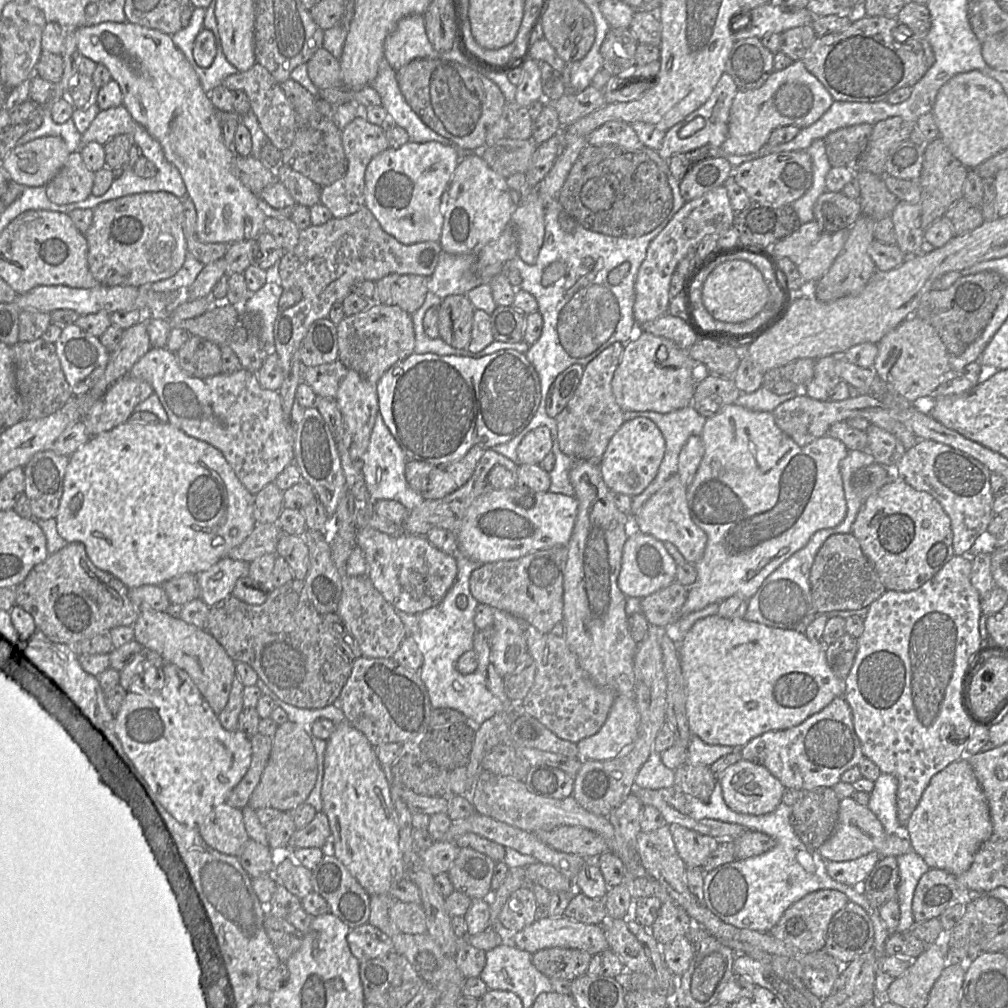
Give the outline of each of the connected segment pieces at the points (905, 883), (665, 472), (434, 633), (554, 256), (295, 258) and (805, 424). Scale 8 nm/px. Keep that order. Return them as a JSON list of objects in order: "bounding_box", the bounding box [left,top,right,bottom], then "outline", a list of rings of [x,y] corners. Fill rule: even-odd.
[{"bounding_box":[896,849,930,932],"outline":[[[913,849],[896,857],[898,864],[897,901],[900,909],[900,919],[897,932],[910,931],[914,925],[912,901],[919,879],[930,867]]]},{"bounding_box":[630,405,707,518],"outline":[[[691,405],[670,413],[637,411],[637,414],[649,418],[657,425],[665,439],[665,454],[651,483],[640,494],[631,496],[630,518],[673,474],[677,473],[678,458],[683,446],[690,436],[701,436],[707,419]]]},{"bounding_box":[413,553,504,726],"outline":[[[461,553],[453,556],[456,558],[458,569],[456,580],[439,604],[420,613],[418,630],[413,637],[423,655],[419,673],[432,708],[455,709],[465,716],[467,722],[479,726],[503,711],[504,704],[489,691],[480,672],[461,674],[456,663],[463,653],[473,649],[473,638],[477,630],[474,616],[479,602],[470,591],[469,579],[472,571],[485,563],[477,563]],[[459,595],[467,597],[467,606],[464,609],[458,608],[456,604]]]},{"bounding_box":[412,148,686,496],"outline":[[[644,148],[644,150],[642,151],[646,153],[647,156],[657,164],[658,168],[666,174],[669,186],[673,194],[673,207],[670,213],[668,214],[668,216],[666,217],[666,219],[657,228],[655,228],[650,233],[640,237],[624,238],[624,237],[612,237],[612,236],[587,230],[577,222],[574,231],[566,232],[561,228],[559,223],[559,215],[562,213],[563,207],[559,200],[555,200],[551,202],[552,204],[548,204],[551,205],[551,207],[546,207],[545,218],[544,218],[545,235],[543,241],[546,239],[546,237],[549,237],[550,242],[548,240],[543,242],[535,264],[529,265],[525,263],[523,260],[519,258],[518,255],[516,255],[512,259],[514,260],[515,264],[518,264],[518,266],[515,268],[519,270],[522,277],[522,282],[519,286],[519,289],[525,290],[535,297],[538,303],[538,312],[541,313],[543,318],[542,333],[536,342],[529,345],[524,340],[515,343],[507,343],[507,342],[494,340],[491,344],[489,344],[480,352],[471,353],[466,348],[456,349],[448,345],[439,337],[432,339],[428,337],[424,331],[423,319],[426,311],[432,306],[439,306],[442,299],[430,291],[427,292],[425,301],[422,304],[422,306],[412,314],[412,321],[413,321],[413,327],[415,332],[414,353],[416,354],[434,353],[438,355],[460,355],[460,356],[467,356],[472,358],[480,358],[485,355],[492,354],[501,349],[514,349],[521,353],[525,353],[527,359],[530,361],[530,363],[534,366],[535,370],[537,371],[540,379],[540,383],[541,383],[540,405],[538,407],[538,410],[534,418],[516,437],[514,437],[512,440],[506,443],[496,445],[492,447],[492,449],[502,454],[503,456],[507,457],[508,459],[512,460],[513,462],[517,463],[518,462],[517,448],[520,442],[522,441],[522,439],[526,436],[526,434],[539,426],[548,427],[550,429],[552,441],[553,441],[552,452],[555,455],[554,467],[549,472],[550,479],[551,479],[549,491],[553,493],[561,493],[564,495],[574,496],[574,488],[569,480],[569,472],[575,460],[573,460],[572,458],[570,458],[560,450],[557,441],[556,419],[550,417],[546,413],[546,397],[547,397],[549,387],[556,379],[556,377],[569,366],[573,364],[581,364],[585,366],[594,357],[596,357],[601,351],[603,351],[606,347],[608,347],[612,343],[616,341],[621,343],[627,343],[636,334],[636,332],[638,331],[638,324],[636,323],[636,320],[634,318],[633,306],[635,302],[635,282],[636,282],[638,270],[646,257],[647,248],[650,242],[667,226],[667,224],[673,218],[675,213],[678,210],[680,210],[680,208],[684,205],[684,203],[686,203],[686,201],[682,198],[680,194],[679,181],[673,177],[673,175],[669,170],[668,160],[665,160],[662,157],[660,157],[660,155],[656,150]],[[556,261],[564,262],[566,264],[566,274],[552,285],[547,287],[542,286],[541,279],[542,279],[542,274],[544,272],[544,269],[548,265]],[[622,263],[629,263],[630,269],[627,275],[625,276],[625,278],[619,284],[611,285],[608,281],[608,274],[614,268],[618,267]]]},{"bounding_box":[274,206,441,420],"outline":[[[366,206],[346,217],[333,217],[322,225],[311,224],[306,229],[300,230],[297,245],[294,249],[286,251],[278,261],[279,283],[283,289],[298,287],[302,291],[302,299],[292,307],[280,312],[274,325],[274,351],[279,357],[283,373],[283,382],[278,391],[286,419],[291,420],[297,388],[303,381],[300,347],[312,323],[328,317],[332,305],[336,302],[343,302],[345,297],[352,292],[355,282],[361,280],[376,282],[389,274],[415,274],[430,277],[436,268],[441,251],[438,241],[424,241],[408,245],[399,242],[383,230],[379,221]]]},{"bounding_box":[772,391,925,450],"outline":[[[800,391],[794,398],[781,403],[772,412],[776,425],[799,446],[806,446],[827,434],[829,428],[837,422],[846,422],[855,417],[862,417],[870,424],[876,425],[893,434],[906,450],[925,439],[918,438],[902,422],[897,420],[889,410],[874,396],[857,394],[842,401],[820,401]]]}]

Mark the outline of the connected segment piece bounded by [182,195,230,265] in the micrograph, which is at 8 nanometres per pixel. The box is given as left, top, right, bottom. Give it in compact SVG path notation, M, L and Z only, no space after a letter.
M188 195L182 199L185 212L185 236L188 254L191 254L204 265L223 258L230 244L200 241L197 234L197 212L195 205Z

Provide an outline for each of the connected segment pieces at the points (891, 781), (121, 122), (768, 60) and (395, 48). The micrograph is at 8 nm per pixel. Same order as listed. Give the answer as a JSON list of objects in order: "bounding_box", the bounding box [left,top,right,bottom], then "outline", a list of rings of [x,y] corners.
[{"bounding_box":[867,772,905,834],"outline":[[[881,772],[874,781],[874,788],[867,805],[881,822],[887,834],[899,832],[905,834],[905,826],[899,823],[897,817],[897,787],[898,781],[893,775]]]},{"bounding_box":[81,104,136,145],"outline":[[[123,104],[108,110],[101,110],[88,129],[81,135],[82,145],[90,142],[105,145],[117,135],[132,135],[136,124]]]},{"bounding_box":[725,38,774,90],"outline":[[[759,38],[736,41],[726,62],[725,72],[734,80],[738,90],[753,90],[761,87],[774,72],[774,54],[764,47]]]},{"bounding_box":[384,14,440,71],"outline":[[[423,14],[403,17],[384,44],[384,58],[395,71],[412,60],[440,55],[428,39]]]}]

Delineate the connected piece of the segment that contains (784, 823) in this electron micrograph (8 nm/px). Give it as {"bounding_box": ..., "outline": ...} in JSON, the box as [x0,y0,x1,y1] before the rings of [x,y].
{"bounding_box":[685,781,883,932],"outline":[[[718,781],[707,802],[688,794],[685,794],[685,799],[688,813],[696,820],[713,819],[740,824],[751,831],[765,833],[776,841],[776,845],[765,853],[743,860],[736,859],[704,873],[704,904],[725,923],[737,928],[768,932],[788,907],[820,889],[834,889],[844,893],[849,901],[860,905],[868,913],[873,925],[876,925],[877,919],[883,921],[878,909],[869,903],[860,888],[864,882],[852,887],[832,879],[826,870],[826,860],[818,850],[808,849],[797,837],[790,823],[791,806],[781,802],[775,810],[764,815],[737,813],[724,802]]]}

